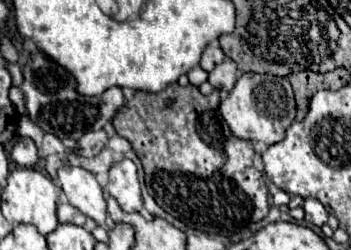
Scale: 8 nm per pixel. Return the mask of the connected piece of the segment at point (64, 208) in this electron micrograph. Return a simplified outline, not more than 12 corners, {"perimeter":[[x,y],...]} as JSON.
{"perimeter":[[70,203],[58,205],[58,221],[84,225],[86,217]]}

